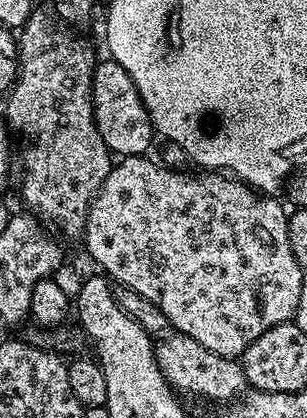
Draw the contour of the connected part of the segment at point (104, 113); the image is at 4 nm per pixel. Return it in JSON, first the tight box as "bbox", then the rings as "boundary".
{"bbox":[93,59,152,156],"boundary":[[[111,59],[99,61],[93,74],[93,116],[97,132],[109,151],[116,156],[143,155],[152,144],[149,112],[143,106],[135,84],[122,66]]]}

